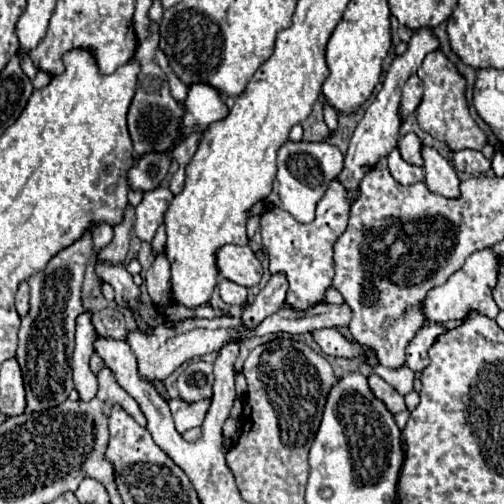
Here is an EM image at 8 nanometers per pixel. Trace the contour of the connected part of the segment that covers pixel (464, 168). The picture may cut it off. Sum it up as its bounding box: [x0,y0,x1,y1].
[453,150,491,176]

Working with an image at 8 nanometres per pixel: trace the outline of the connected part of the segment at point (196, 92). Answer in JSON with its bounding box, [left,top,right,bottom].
[183,84,229,134]

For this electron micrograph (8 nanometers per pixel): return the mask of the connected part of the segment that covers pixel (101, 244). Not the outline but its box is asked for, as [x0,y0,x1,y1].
[93,222,113,250]

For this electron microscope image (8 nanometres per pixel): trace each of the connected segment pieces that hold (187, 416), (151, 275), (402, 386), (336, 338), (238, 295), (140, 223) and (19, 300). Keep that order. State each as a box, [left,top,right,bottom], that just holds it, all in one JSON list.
[[167,398,211,432],[145,254,171,306],[375,364,413,396],[313,328,375,358],[219,278,247,304],[135,186,173,242],[15,282,29,316]]

